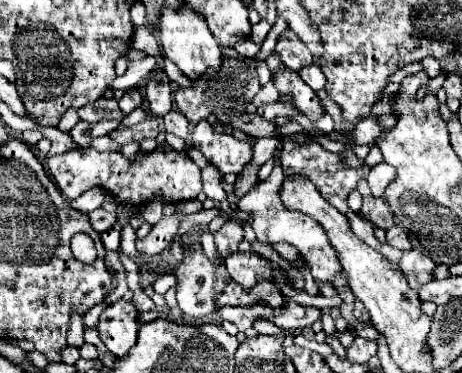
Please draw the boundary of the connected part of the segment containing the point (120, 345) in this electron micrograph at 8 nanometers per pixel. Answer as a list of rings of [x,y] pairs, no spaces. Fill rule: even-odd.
[[[118,300],[100,314],[98,336],[114,356],[124,356],[138,338],[136,310],[132,302]]]

